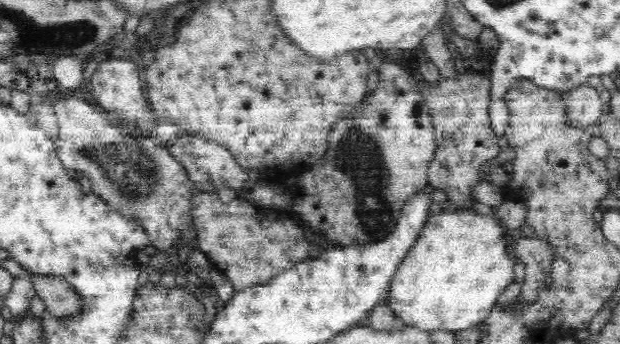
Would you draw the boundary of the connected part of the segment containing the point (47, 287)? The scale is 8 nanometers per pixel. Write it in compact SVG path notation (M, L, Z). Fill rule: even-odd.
M31 276L37 296L46 304L46 313L56 320L71 320L83 312L83 297L64 278Z

